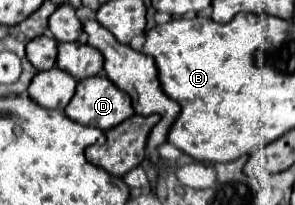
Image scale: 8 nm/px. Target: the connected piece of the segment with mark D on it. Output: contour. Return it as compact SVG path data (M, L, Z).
M88 77L78 81L76 95L64 109L66 117L108 131L134 115L128 93L120 91L108 77Z

